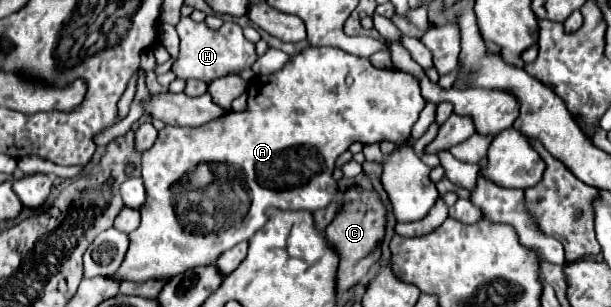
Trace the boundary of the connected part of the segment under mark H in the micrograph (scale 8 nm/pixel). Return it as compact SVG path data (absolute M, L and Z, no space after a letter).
M180 17L176 31L180 37L180 55L172 65L172 71L180 79L202 79L204 83L212 83L216 77L252 69L258 59L256 45L242 35L242 27L236 23L224 23L218 31L210 31L206 23L196 23L190 17Z

